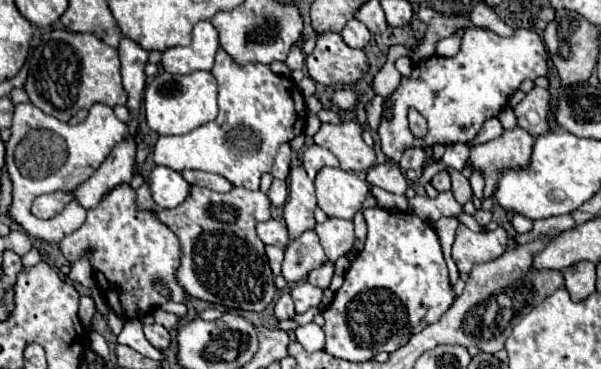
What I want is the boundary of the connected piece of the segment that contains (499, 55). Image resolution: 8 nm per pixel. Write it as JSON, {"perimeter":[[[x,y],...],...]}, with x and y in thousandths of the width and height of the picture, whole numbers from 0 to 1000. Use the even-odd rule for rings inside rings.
{"perimeter":[[[779,73],[769,95],[769,127],[762,138],[759,154],[729,154],[722,149],[719,160],[712,160],[702,176],[692,176],[682,214],[669,214],[666,236],[659,241],[659,252],[649,263],[652,274],[652,301],[656,317],[649,328],[636,322],[636,339],[629,350],[629,366],[636,377],[636,409],[656,436],[662,442],[669,425],[669,409],[679,398],[715,398],[722,388],[735,388],[735,393],[752,393],[752,388],[779,388],[789,377],[789,366],[795,360],[795,350],[805,339],[809,322],[815,322],[819,312],[825,317],[845,279],[845,263],[865,236],[865,225],[872,214],[892,214],[899,203],[912,198],[912,176],[908,176],[908,133],[902,106],[882,84],[882,79],[859,79],[852,100],[832,100],[812,79],[799,79],[799,73]],[[679,295],[692,295],[712,333],[712,360],[696,377],[686,366],[682,344],[679,344]]]}

